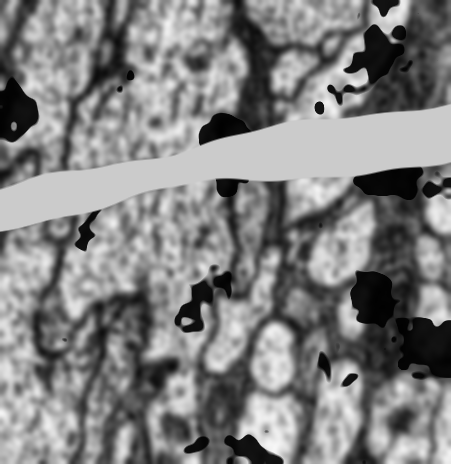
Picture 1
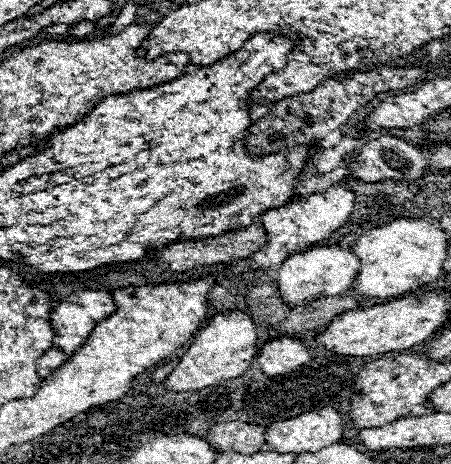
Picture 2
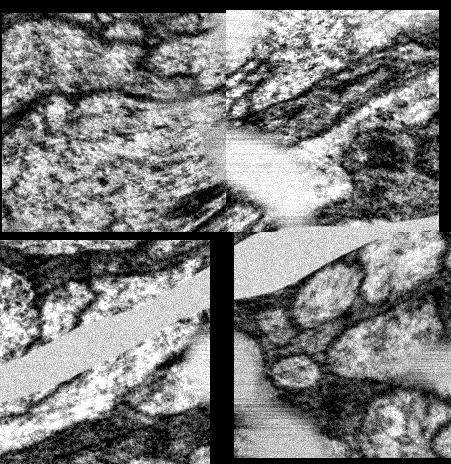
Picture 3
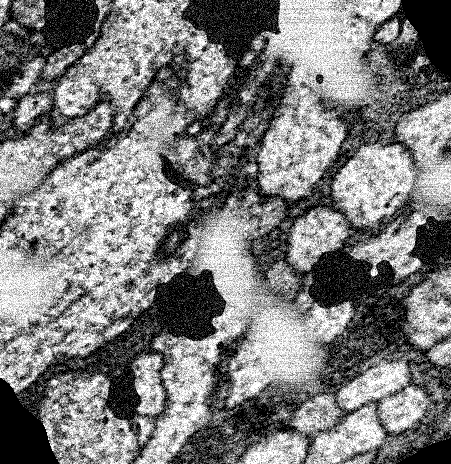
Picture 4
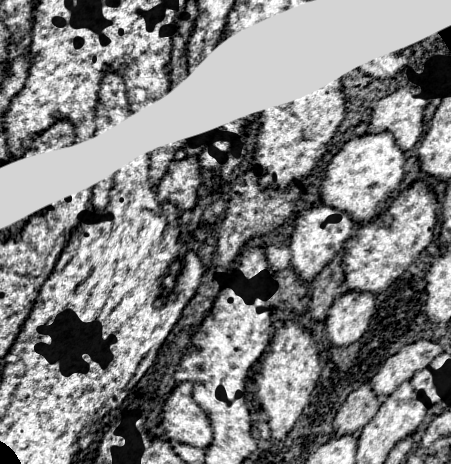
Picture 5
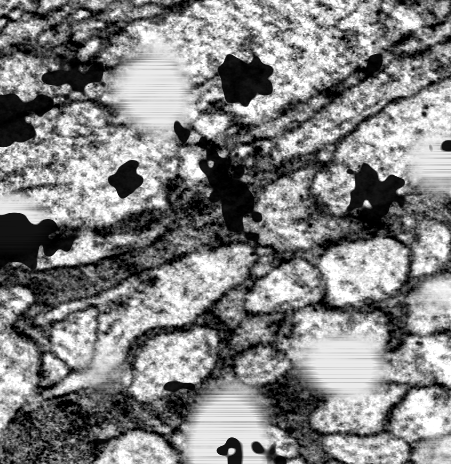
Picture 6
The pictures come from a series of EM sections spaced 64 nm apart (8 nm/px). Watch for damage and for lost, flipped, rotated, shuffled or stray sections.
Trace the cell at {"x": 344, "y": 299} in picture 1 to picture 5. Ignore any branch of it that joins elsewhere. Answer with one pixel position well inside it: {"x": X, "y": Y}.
{"x": 350, "y": 318}

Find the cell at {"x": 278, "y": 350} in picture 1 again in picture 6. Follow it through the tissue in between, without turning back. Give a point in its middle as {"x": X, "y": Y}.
{"x": 295, "y": 284}

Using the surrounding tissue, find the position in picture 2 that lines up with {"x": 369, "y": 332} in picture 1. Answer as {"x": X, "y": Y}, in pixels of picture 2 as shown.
{"x": 315, "y": 367}

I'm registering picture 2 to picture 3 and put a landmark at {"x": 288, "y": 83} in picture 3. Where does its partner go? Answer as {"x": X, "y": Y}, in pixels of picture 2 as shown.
{"x": 296, "y": 70}

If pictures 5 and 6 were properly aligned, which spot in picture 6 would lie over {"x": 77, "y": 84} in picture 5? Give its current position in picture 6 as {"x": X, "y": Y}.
{"x": 215, "y": 49}

